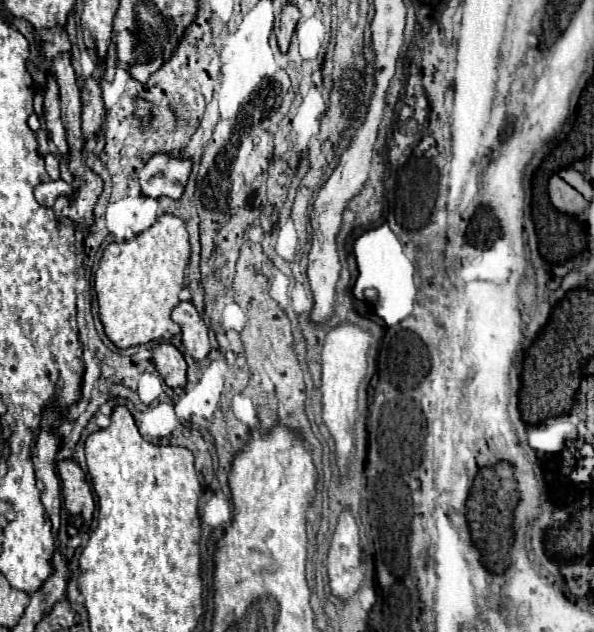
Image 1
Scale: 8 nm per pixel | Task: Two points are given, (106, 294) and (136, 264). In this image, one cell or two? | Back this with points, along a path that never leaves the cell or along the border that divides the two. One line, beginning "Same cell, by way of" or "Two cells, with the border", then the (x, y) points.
Same cell, by way of (126, 290)

